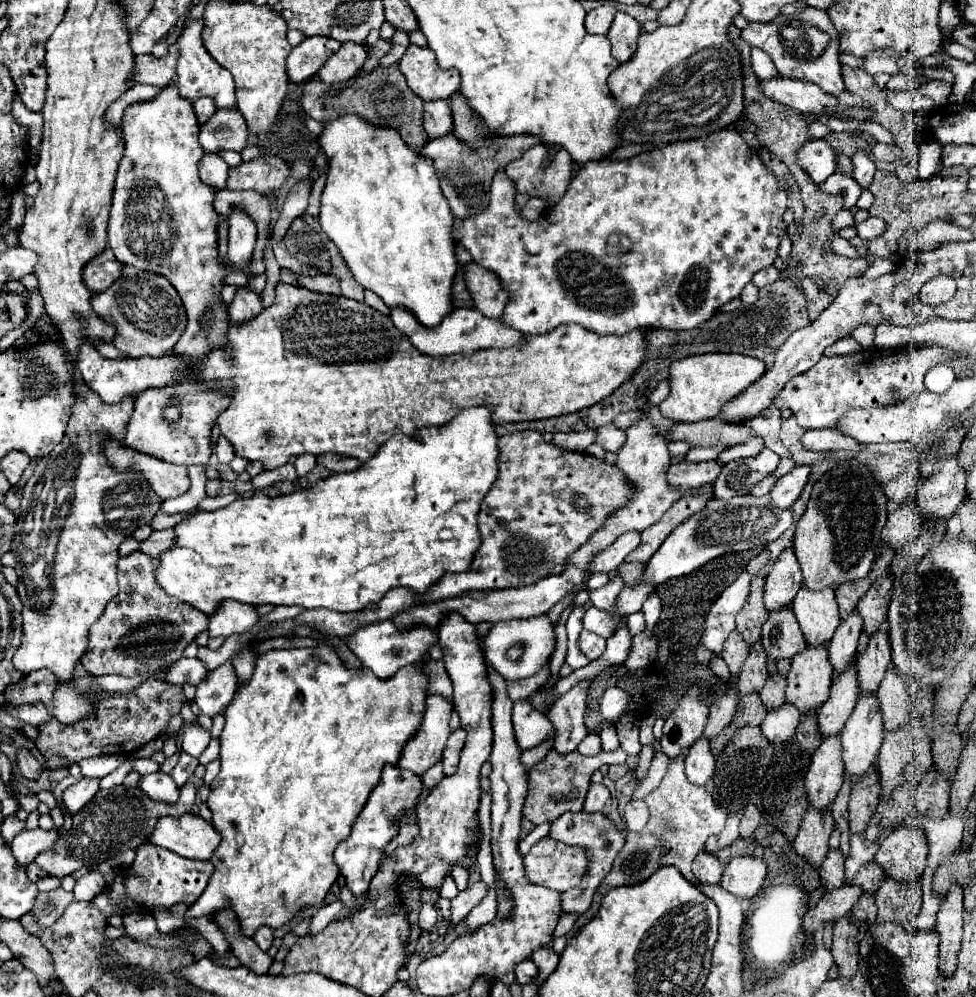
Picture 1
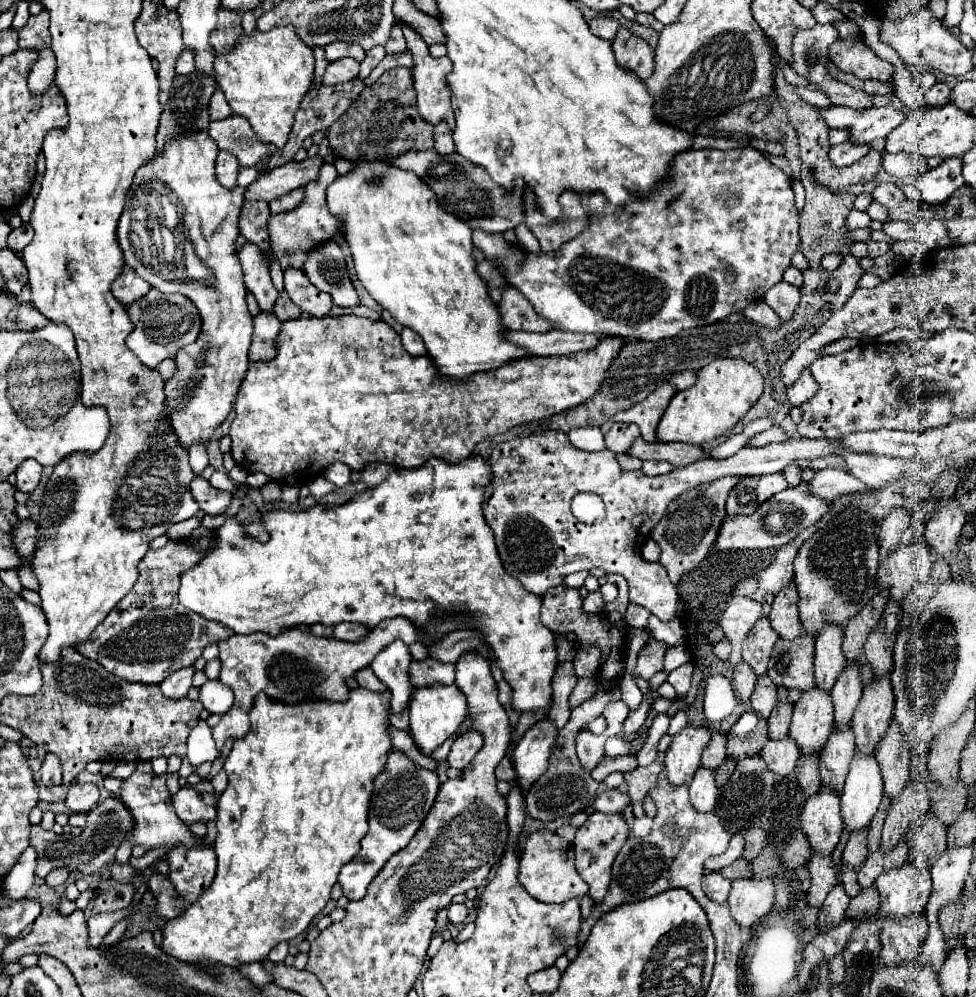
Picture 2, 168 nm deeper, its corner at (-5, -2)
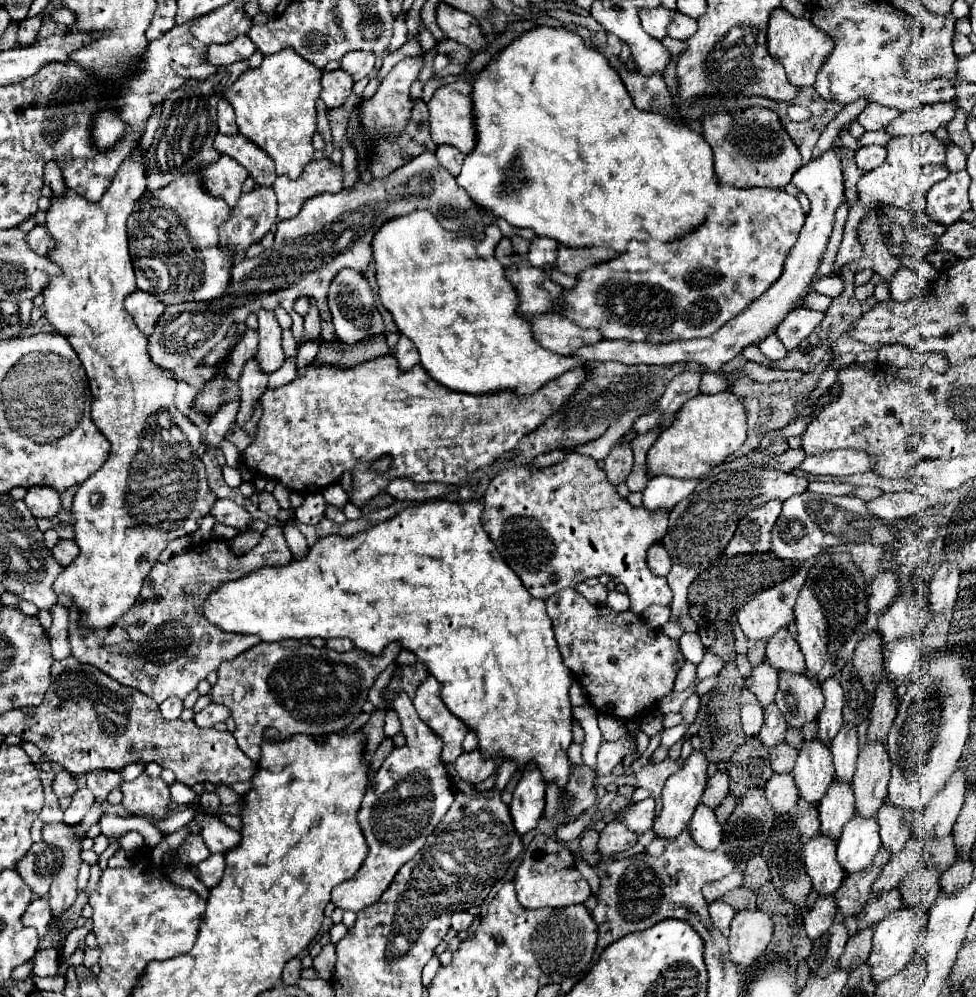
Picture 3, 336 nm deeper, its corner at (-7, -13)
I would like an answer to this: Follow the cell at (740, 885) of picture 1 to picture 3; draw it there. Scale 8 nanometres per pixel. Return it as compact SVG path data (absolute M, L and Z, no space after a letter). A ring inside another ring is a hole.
M754 907L738 911L730 923L730 959L738 965L752 965L772 939L772 915Z

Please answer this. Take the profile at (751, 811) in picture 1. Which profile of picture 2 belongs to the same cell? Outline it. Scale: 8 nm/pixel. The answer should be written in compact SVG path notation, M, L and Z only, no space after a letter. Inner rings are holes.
M750 828L750 830L744 834L744 838L746 838L746 848L744 848L742 858L748 860L748 862L752 862L754 858L760 856L762 848L766 846L766 834L764 834L762 828Z

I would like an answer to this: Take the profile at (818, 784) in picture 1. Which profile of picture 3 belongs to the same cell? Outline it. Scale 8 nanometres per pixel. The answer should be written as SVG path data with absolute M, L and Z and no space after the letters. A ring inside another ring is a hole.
M818 831L818 835L810 837L804 845L804 855L806 873L812 877L814 889L820 895L832 895L846 875L836 859L836 841Z

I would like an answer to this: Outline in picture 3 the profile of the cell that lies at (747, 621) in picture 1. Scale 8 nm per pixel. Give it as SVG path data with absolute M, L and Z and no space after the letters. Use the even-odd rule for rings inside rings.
M764 659L762 663L752 667L752 673L744 677L744 685L758 697L762 707L774 701L776 689L778 689L778 671Z

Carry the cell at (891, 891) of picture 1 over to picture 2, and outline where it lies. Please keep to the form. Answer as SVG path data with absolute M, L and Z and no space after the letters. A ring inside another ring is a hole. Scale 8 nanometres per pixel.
M916 914L908 920L884 920L884 930L880 934L882 940L882 954L880 958L884 960L884 966L892 966L892 964L908 964L912 960L916 960L916 952L918 952L918 940L920 942L920 950L922 944L926 940L926 916Z

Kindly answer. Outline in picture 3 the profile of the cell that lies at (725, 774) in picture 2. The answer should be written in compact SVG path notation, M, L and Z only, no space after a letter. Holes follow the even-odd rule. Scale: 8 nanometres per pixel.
M726 795L724 801L714 809L720 823L724 823L724 821L728 819L728 815L734 811L734 803L736 803L736 797L734 797L734 795Z

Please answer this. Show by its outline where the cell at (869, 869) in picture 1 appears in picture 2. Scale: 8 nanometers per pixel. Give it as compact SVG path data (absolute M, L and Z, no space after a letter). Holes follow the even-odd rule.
M870 886L868 890L862 890L856 898L852 898L848 910L846 910L846 920L854 920L860 922L864 918L872 918L878 914L878 892L874 886Z

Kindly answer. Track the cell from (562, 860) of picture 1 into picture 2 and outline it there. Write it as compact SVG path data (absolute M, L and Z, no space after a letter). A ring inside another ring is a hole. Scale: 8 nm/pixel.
M536 830L526 838L524 850L520 854L518 880L522 888L540 902L566 902L570 898L582 898L588 894L588 884L574 868L572 844L550 830Z

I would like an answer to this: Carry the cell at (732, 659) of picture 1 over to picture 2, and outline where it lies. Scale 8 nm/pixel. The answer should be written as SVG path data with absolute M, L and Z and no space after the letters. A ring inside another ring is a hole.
M740 662L734 666L734 692L742 702L750 702L750 696L756 686L756 676L748 668L748 664Z

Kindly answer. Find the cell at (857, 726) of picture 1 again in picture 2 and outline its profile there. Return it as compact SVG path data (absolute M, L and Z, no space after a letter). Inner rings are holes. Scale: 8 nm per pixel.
M856 752L844 784L844 792L840 796L844 828L850 834L868 828L880 806L880 800L882 800L880 766L876 758L862 756L860 752Z

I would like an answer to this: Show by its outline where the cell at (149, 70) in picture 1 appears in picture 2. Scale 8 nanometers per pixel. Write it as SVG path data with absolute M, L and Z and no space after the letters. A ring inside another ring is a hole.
M184 50L182 56L180 56L180 60L176 60L176 74L188 74L188 72L192 72L194 68L196 68L196 64L194 64L194 60L192 60L192 52Z

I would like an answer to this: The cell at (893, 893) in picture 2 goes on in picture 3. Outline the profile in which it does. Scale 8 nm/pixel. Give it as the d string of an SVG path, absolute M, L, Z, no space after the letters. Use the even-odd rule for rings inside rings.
M902 907L886 915L882 921L874 927L874 941L872 941L872 953L868 957L868 963L872 965L872 979L884 981L890 975L898 973L916 953L920 947L920 937L926 931L928 925L928 913L920 913L916 907Z

